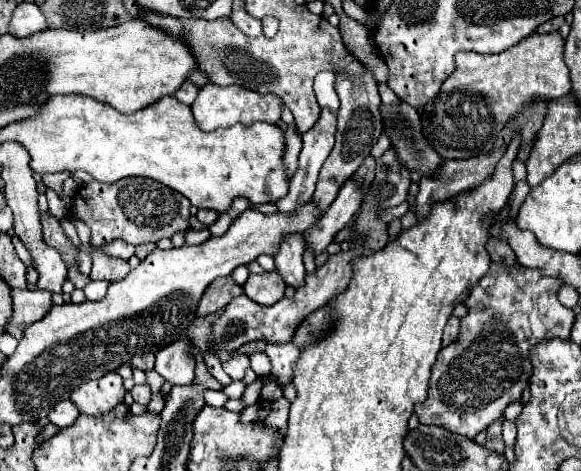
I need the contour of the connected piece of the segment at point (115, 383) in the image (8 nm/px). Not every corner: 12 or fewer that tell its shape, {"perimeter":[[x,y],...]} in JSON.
{"perimeter":[[119,373],[71,391],[81,413],[103,415],[123,403]]}

